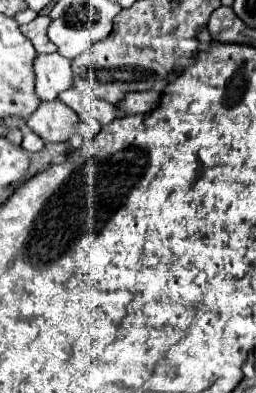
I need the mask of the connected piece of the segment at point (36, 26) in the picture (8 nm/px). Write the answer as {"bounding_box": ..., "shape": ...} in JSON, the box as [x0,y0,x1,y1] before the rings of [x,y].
{"bounding_box":[21,16,57,54],"shape":[[[37,16],[33,22],[21,26],[21,32],[33,42],[33,46],[39,54],[57,52],[55,44],[49,42],[49,38],[47,38],[47,26],[49,26],[49,16]]]}

